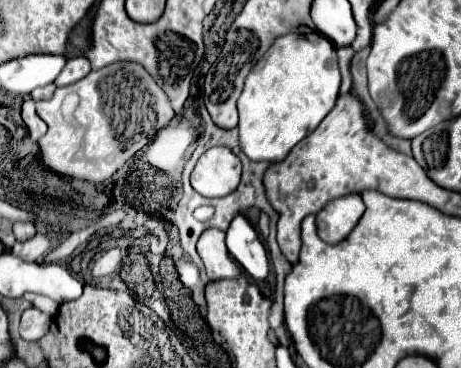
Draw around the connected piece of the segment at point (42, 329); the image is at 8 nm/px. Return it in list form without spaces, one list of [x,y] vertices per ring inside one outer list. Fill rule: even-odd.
[[[30,307],[22,313],[22,321],[20,321],[20,337],[26,341],[38,341],[40,337],[44,337],[48,333],[50,327],[50,317],[46,313],[42,313],[36,307]]]

